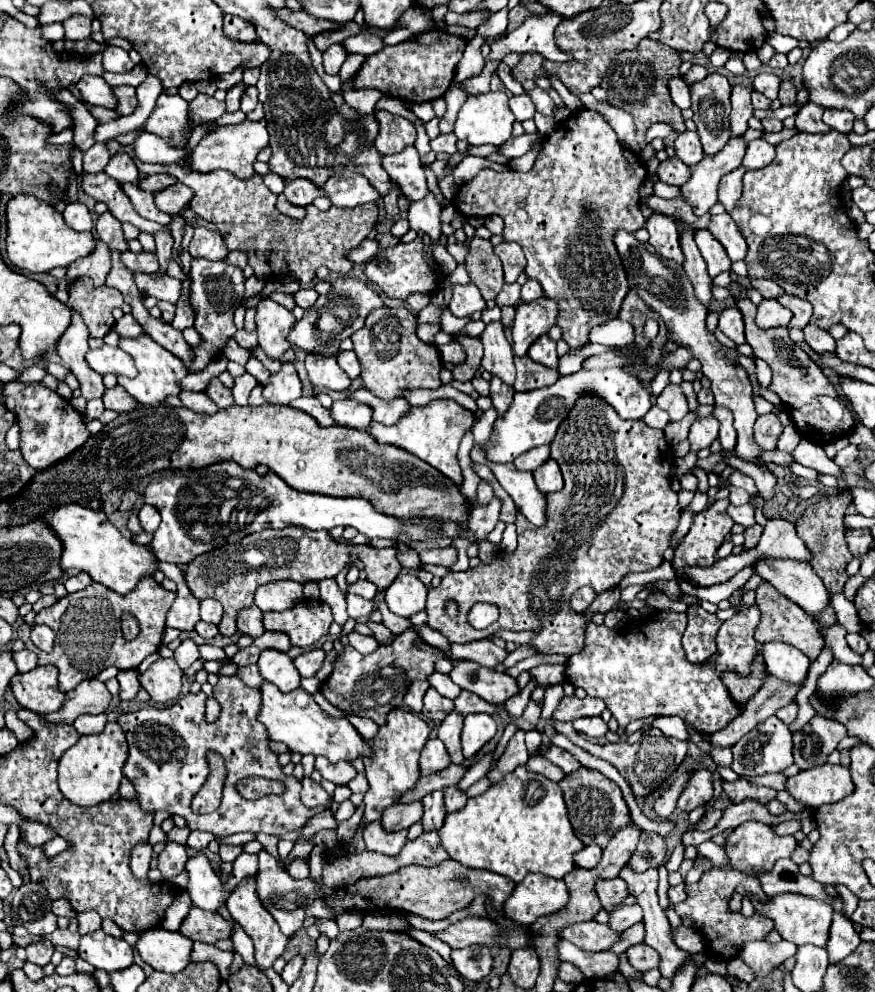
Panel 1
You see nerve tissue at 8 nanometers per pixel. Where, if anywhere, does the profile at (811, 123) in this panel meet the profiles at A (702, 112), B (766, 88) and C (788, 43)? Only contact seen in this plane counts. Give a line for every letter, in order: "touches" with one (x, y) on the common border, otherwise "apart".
A: apart
B: apart
C: apart

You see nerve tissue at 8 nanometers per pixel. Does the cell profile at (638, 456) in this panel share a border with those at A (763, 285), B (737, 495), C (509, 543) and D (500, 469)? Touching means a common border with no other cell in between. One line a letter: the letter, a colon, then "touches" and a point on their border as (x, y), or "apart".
A: apart
B: apart
C: touches (516, 541)
D: touches (529, 519)

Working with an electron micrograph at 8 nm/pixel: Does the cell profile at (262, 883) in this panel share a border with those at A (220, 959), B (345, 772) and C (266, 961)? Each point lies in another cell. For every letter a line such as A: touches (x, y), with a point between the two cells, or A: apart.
A: apart
B: apart
C: touches (268, 912)

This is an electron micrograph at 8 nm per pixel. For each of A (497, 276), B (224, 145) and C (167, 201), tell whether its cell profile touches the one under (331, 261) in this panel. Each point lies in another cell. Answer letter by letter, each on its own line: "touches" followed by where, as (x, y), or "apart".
A: apart
B: touches (225, 170)
C: touches (189, 188)

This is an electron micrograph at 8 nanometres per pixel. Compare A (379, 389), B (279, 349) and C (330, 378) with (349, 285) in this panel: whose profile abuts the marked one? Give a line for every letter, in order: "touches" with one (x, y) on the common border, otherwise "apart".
A: touches (366, 318)
B: touches (289, 334)
C: touches (321, 354)

